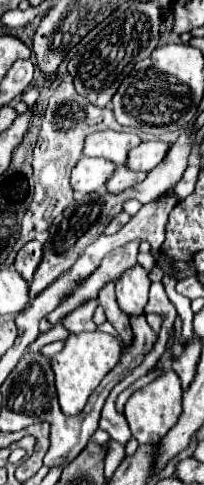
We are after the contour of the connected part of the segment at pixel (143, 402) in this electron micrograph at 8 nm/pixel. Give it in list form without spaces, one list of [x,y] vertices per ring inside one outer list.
[[[167,370],[161,378],[137,390],[125,404],[125,418],[139,444],[157,444],[177,424],[181,412],[181,380],[173,370]]]

